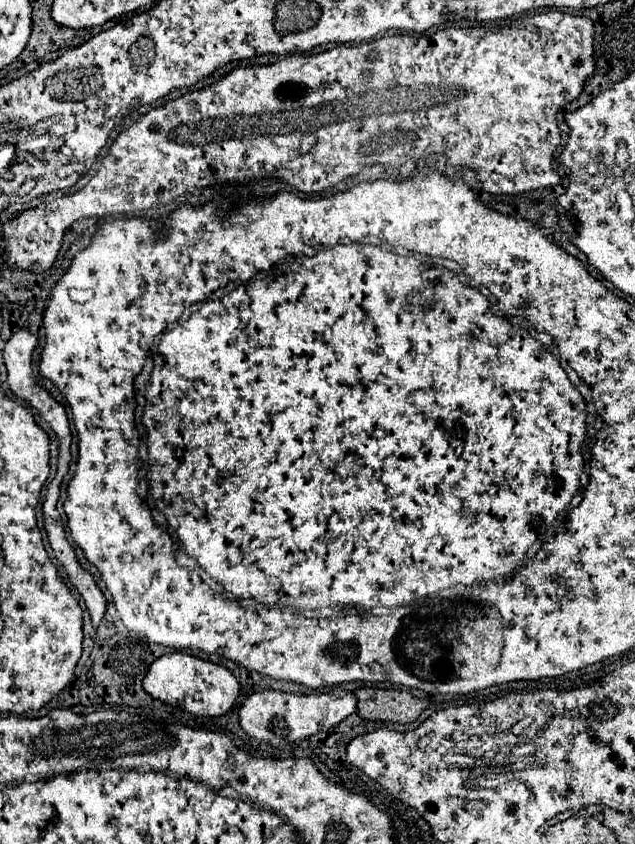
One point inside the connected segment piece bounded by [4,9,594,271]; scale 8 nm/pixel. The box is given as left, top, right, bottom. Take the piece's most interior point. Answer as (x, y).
(485, 97)

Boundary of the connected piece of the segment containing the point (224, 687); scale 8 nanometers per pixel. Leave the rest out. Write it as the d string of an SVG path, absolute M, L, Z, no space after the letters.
M180 651L158 657L150 665L142 687L150 697L172 707L186 707L188 713L198 717L220 717L230 713L240 695L240 685L226 667Z

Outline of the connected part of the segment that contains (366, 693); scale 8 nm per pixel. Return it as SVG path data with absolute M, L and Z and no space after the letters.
M360 687L354 695L358 699L358 715L368 721L410 723L428 707L428 699L398 689Z

